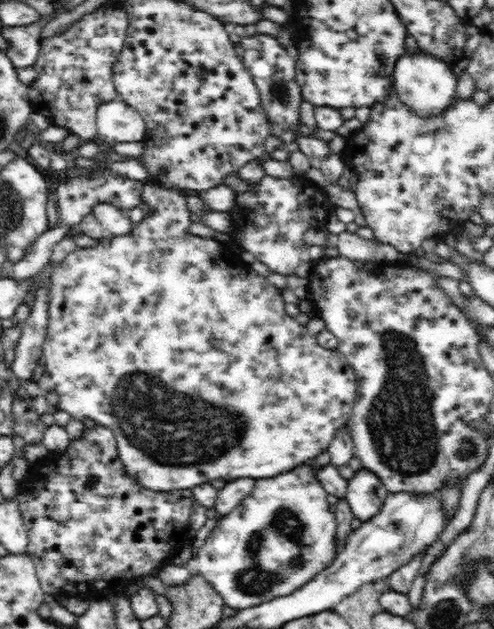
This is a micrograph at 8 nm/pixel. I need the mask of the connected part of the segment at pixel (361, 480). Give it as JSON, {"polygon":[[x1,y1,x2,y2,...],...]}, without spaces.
{"polygon":[[363,467,355,471,354,477,347,483,345,498,353,515,362,522,372,519,380,511,388,494,380,478]]}

